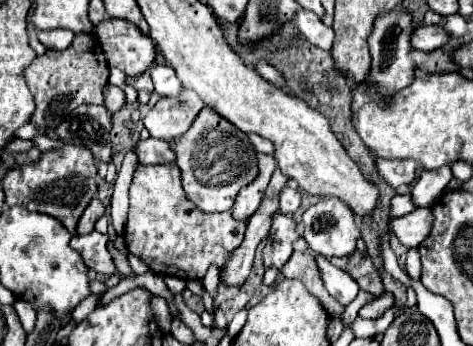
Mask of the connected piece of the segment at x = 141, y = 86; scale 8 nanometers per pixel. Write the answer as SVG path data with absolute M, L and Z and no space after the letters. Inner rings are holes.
M148 70L142 72L142 74L138 74L138 76L134 76L134 78L128 78L128 84L134 86L138 92L140 90L152 90L152 80L150 80Z

